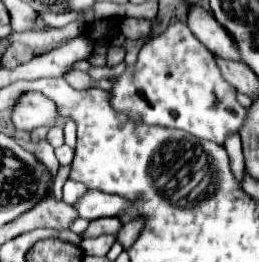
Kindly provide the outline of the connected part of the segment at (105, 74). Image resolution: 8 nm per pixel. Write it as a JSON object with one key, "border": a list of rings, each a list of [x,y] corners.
{"border":[[[125,63],[113,67],[113,69],[109,69],[109,67],[93,67],[89,73],[91,73],[91,77],[95,77],[95,79],[109,79],[109,77],[121,75],[121,71],[125,71],[125,67],[127,67]]]}

